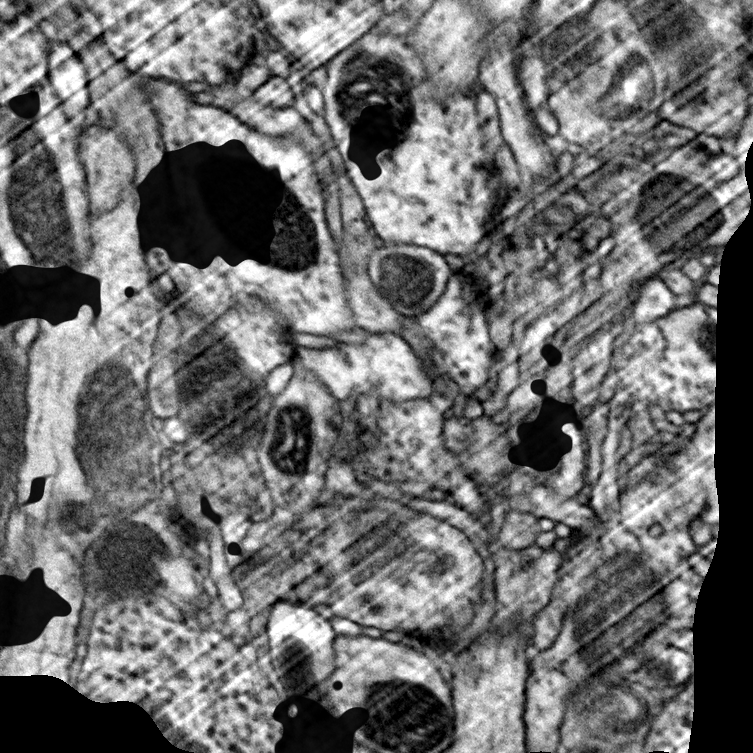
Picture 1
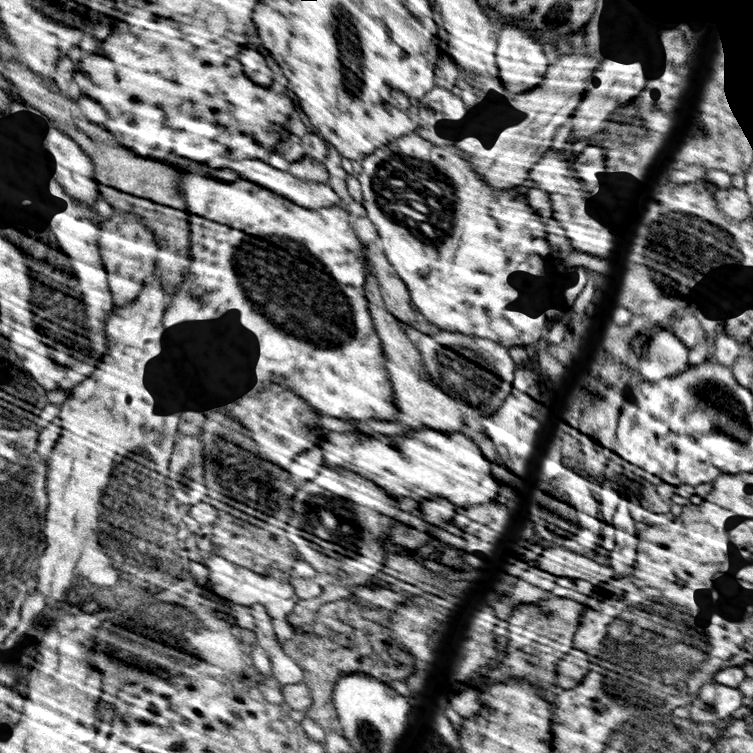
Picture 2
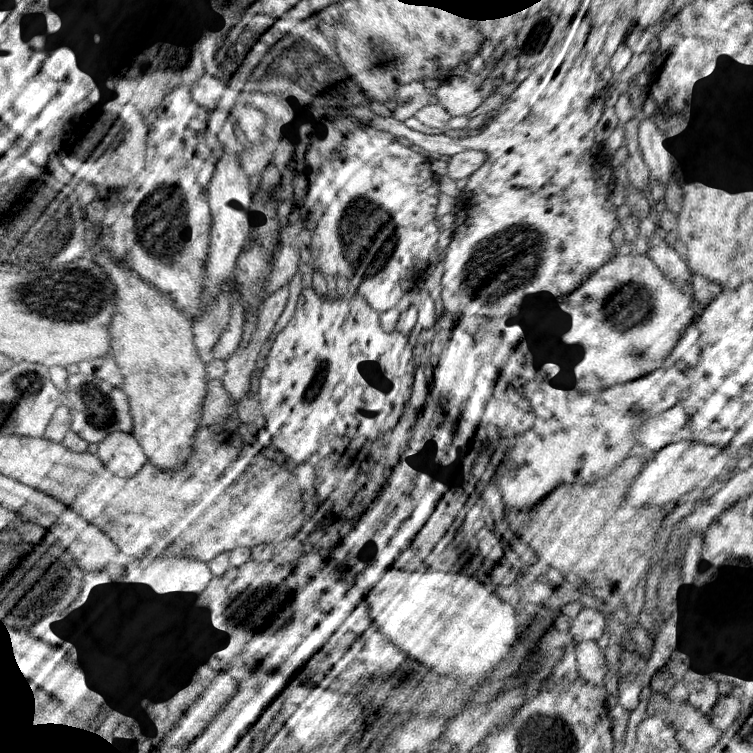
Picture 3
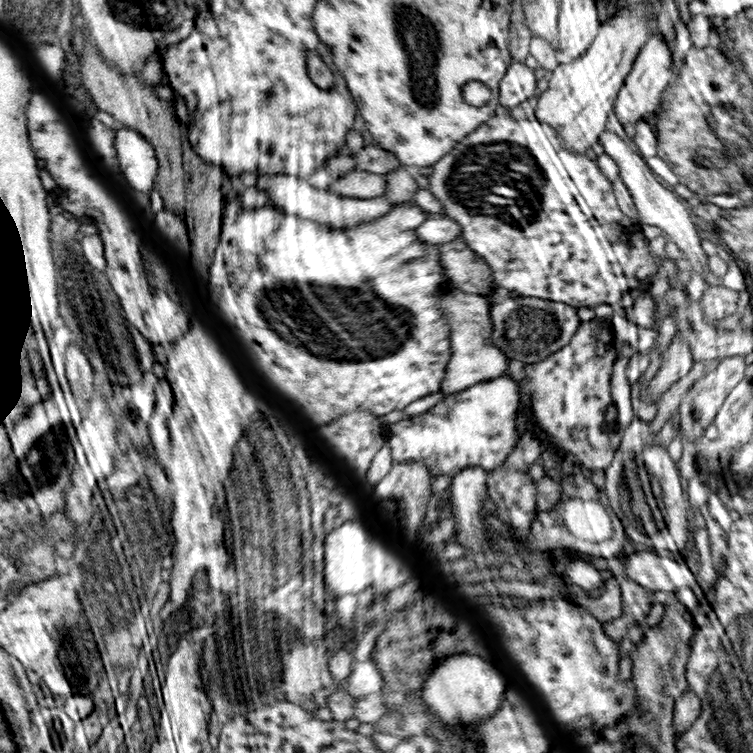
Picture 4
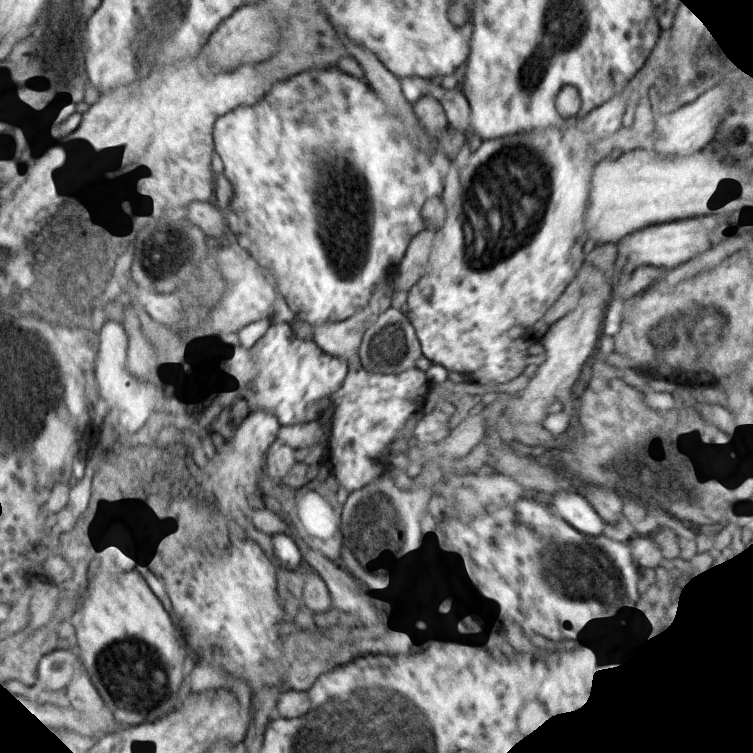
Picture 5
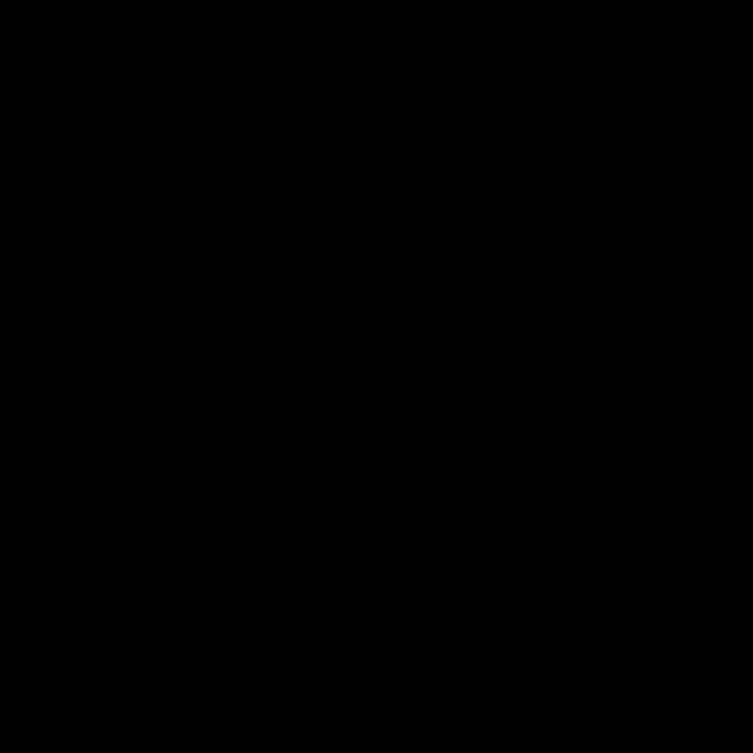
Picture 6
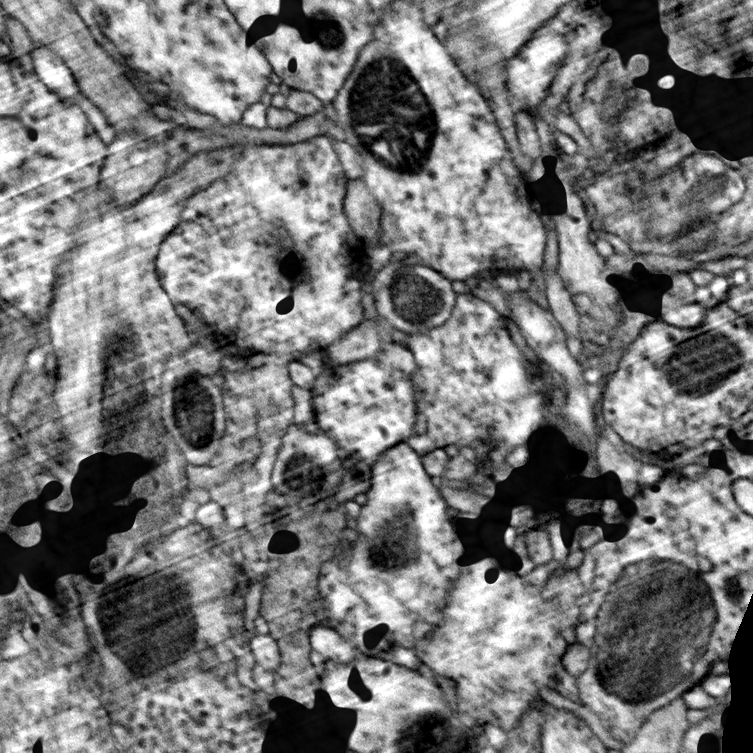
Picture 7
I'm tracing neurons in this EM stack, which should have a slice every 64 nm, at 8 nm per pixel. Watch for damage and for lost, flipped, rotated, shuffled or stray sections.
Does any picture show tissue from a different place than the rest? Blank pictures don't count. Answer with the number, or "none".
3

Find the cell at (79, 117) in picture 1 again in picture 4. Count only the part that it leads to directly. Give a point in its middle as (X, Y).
(140, 161)

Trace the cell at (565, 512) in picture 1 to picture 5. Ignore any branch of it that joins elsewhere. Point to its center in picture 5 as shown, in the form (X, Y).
(346, 593)

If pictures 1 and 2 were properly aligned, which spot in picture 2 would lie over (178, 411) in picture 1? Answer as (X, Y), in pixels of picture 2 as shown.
(200, 496)

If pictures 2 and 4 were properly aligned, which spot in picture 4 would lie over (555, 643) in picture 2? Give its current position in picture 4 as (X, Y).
(671, 678)

